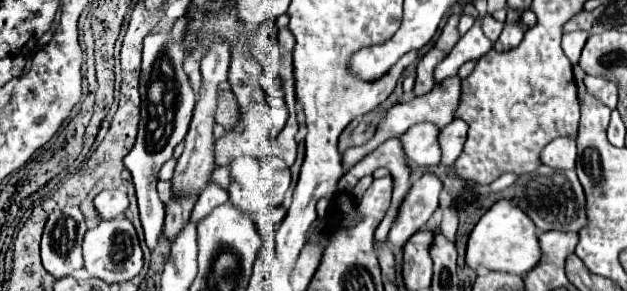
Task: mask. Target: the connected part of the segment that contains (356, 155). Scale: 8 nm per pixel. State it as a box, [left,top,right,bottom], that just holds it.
[342,76,462,172]

